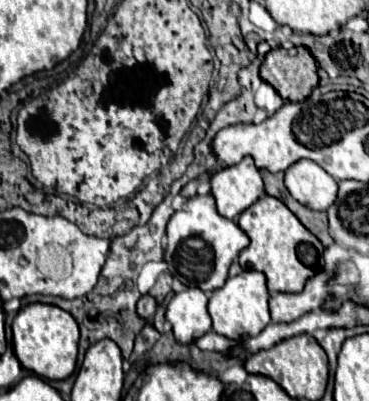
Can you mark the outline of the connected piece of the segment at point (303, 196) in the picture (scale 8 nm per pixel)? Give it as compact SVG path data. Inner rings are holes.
M301 159L285 171L285 187L301 205L313 211L325 211L337 199L335 179L309 159Z

